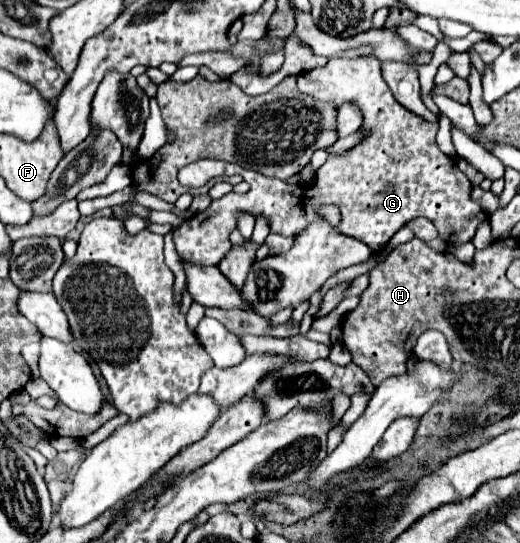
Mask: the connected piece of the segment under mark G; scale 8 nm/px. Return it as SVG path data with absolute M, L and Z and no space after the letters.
M360 57L360 59L330 59L324 67L306 71L302 75L298 75L298 89L302 93L308 93L316 99L322 101L334 101L338 107L344 101L354 101L360 105L362 113L364 113L364 129L370 131L368 139L362 141L358 147L354 147L352 151L348 151L346 155L340 157L328 157L328 161L318 169L318 179L314 185L304 187L304 195L296 195L296 185L288 185L284 181L278 179L270 179L264 177L256 171L246 171L236 165L236 172L244 177L244 181L250 183L250 191L244 195L236 195L236 193L228 193L222 199L216 199L214 203L210 203L210 207L202 213L196 213L194 217L186 219L176 231L174 231L174 245L178 255L186 261L186 263L194 263L194 265L218 265L218 261L230 251L230 239L228 235L236 229L236 213L240 209L250 211L252 215L266 215L270 219L270 231L280 233L280 235L298 235L300 231L306 229L308 223L314 221L314 207L316 203L334 203L340 207L342 211L342 221L338 225L338 231L342 231L344 235L350 235L358 241L364 241L368 247L372 247L372 251L380 251L388 239L400 229L404 227L408 221L416 219L416 217L426 217L428 221L434 223L434 227L438 229L440 237L446 243L466 243L472 241L476 227L488 219L488 215L478 207L478 203L474 203L470 199L470 189L472 183L468 181L468 177L456 167L454 159L450 159L448 155L444 155L438 145L436 145L436 133L438 133L438 123L434 121L426 121L418 115L414 115L412 111L404 109L394 95L390 93L386 81L382 79L382 71L380 71L380 61L376 57Z

